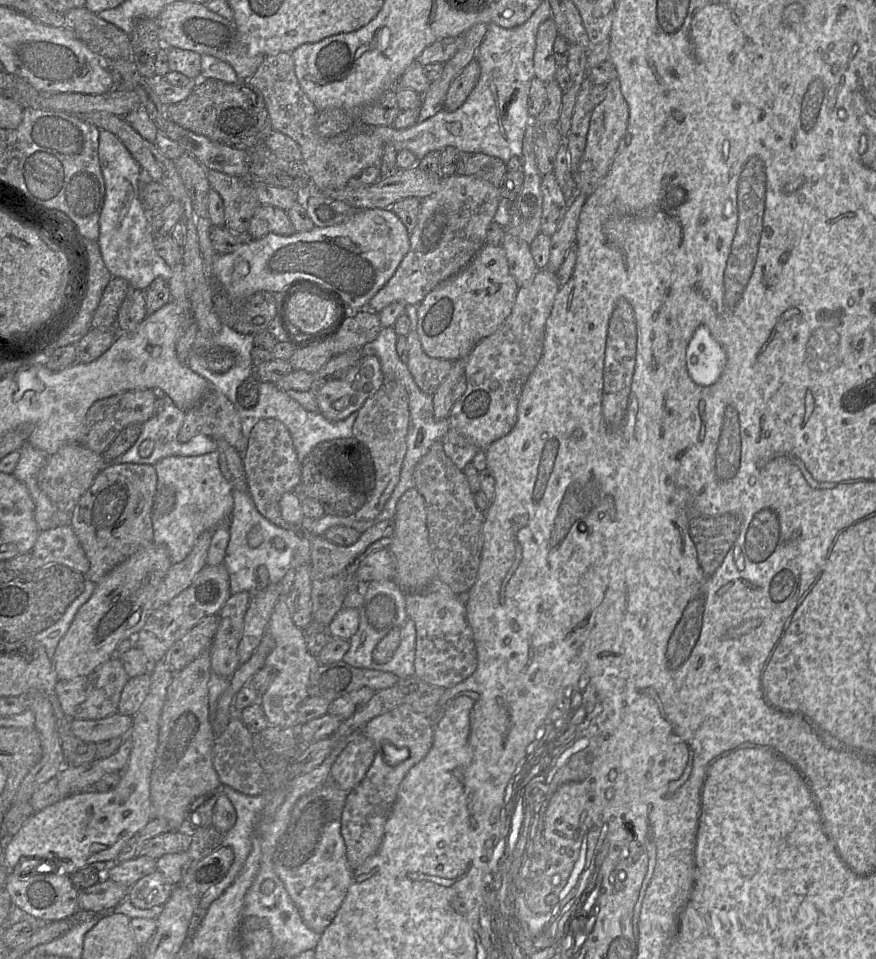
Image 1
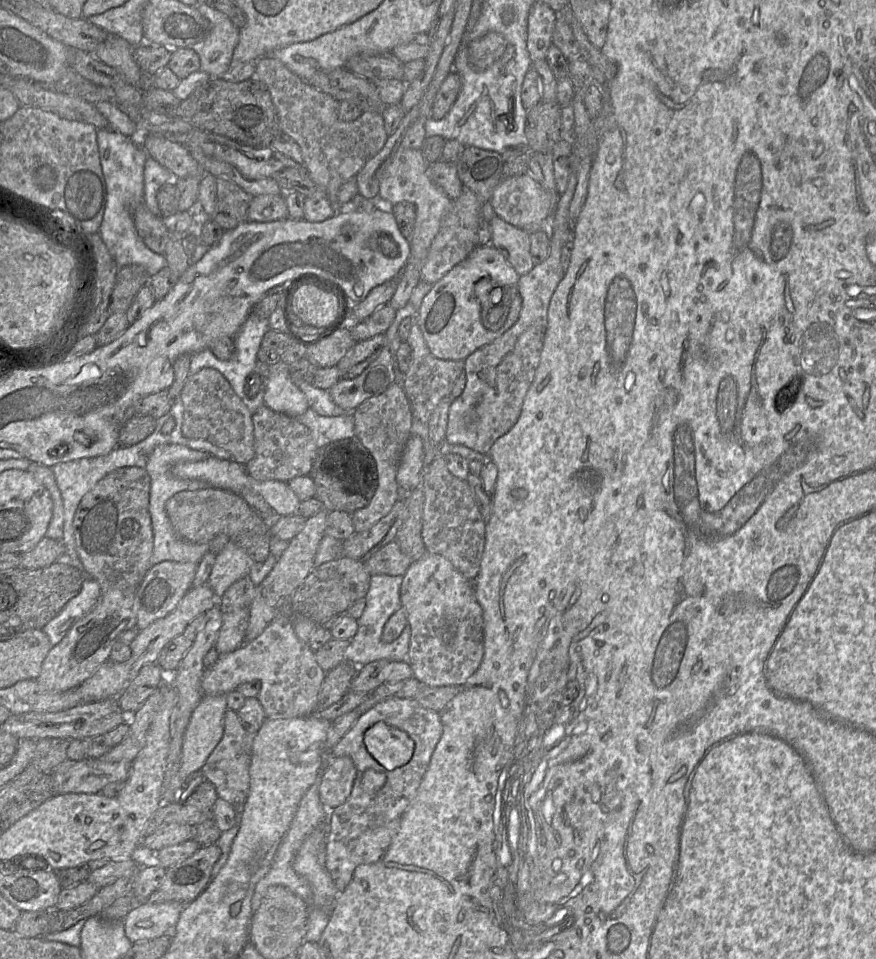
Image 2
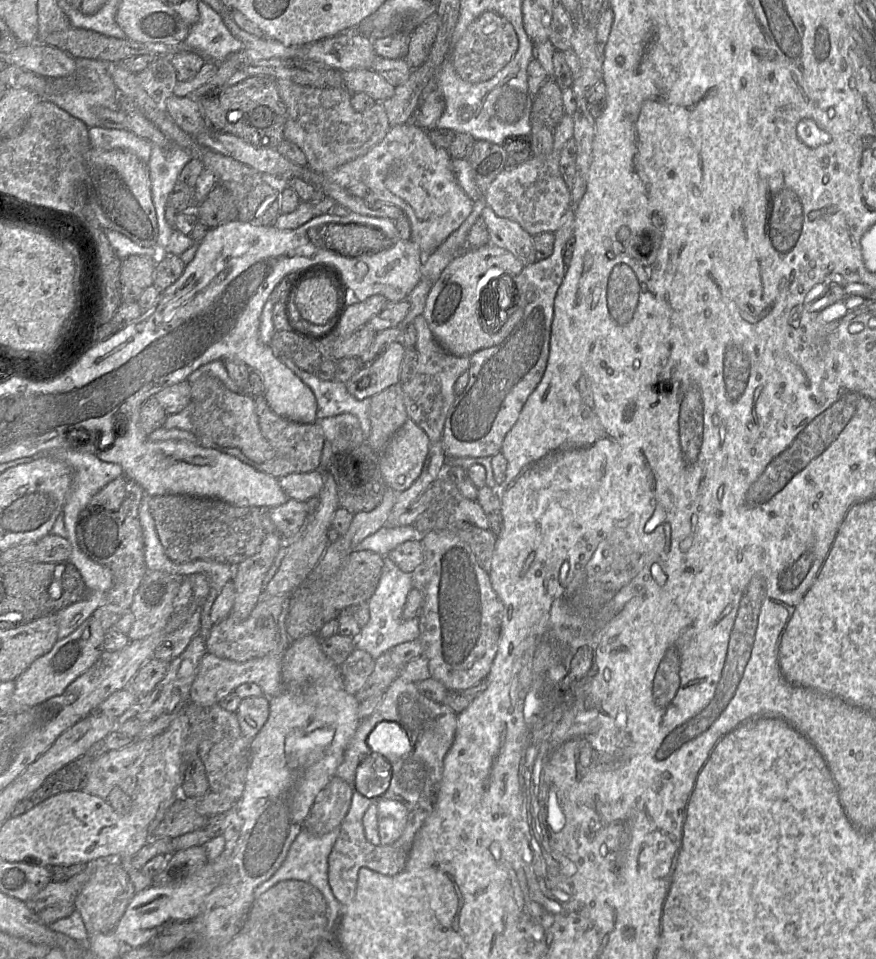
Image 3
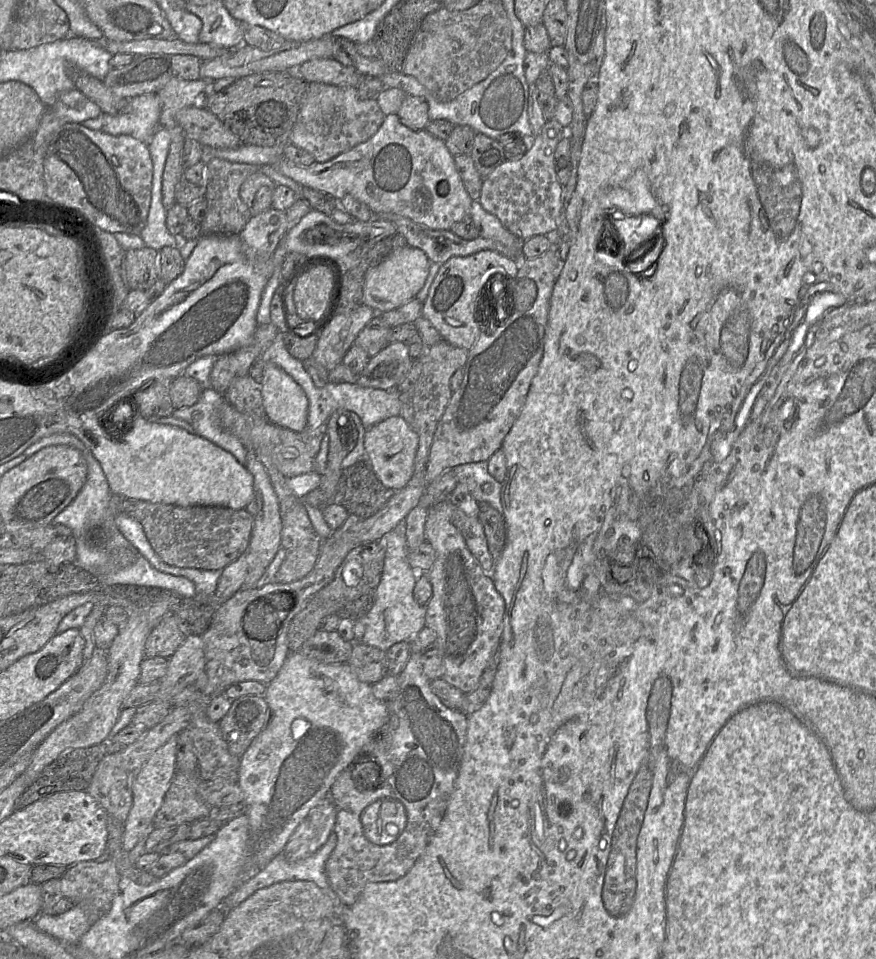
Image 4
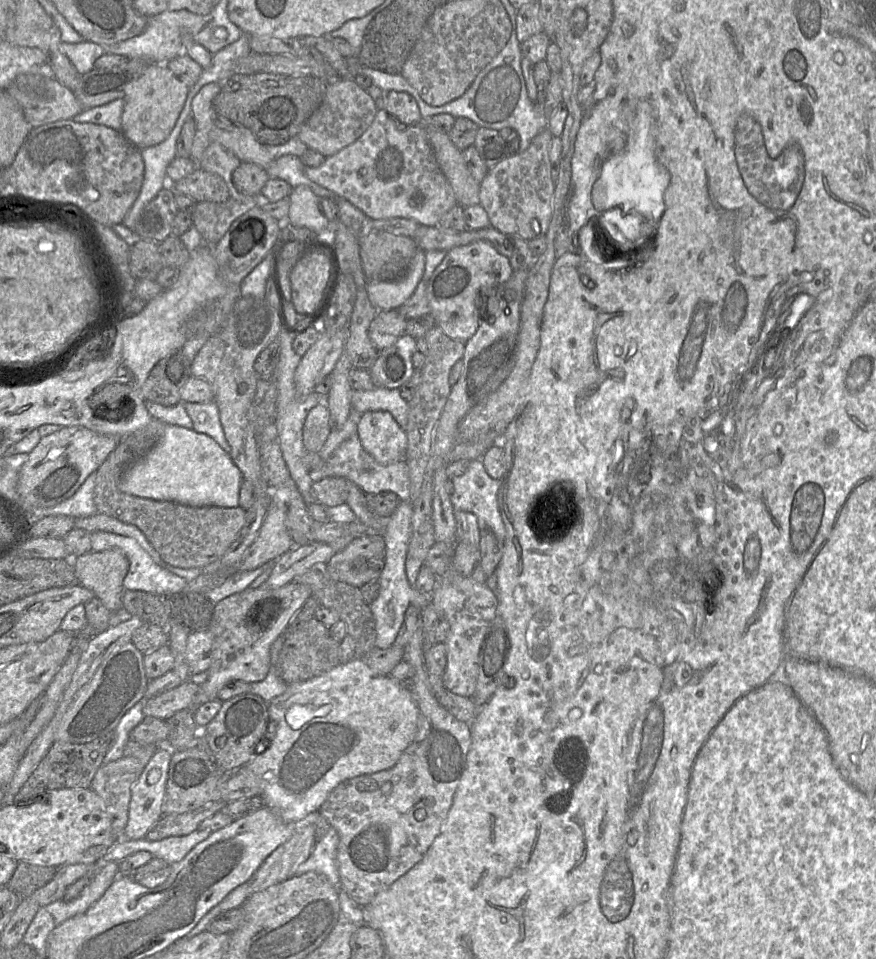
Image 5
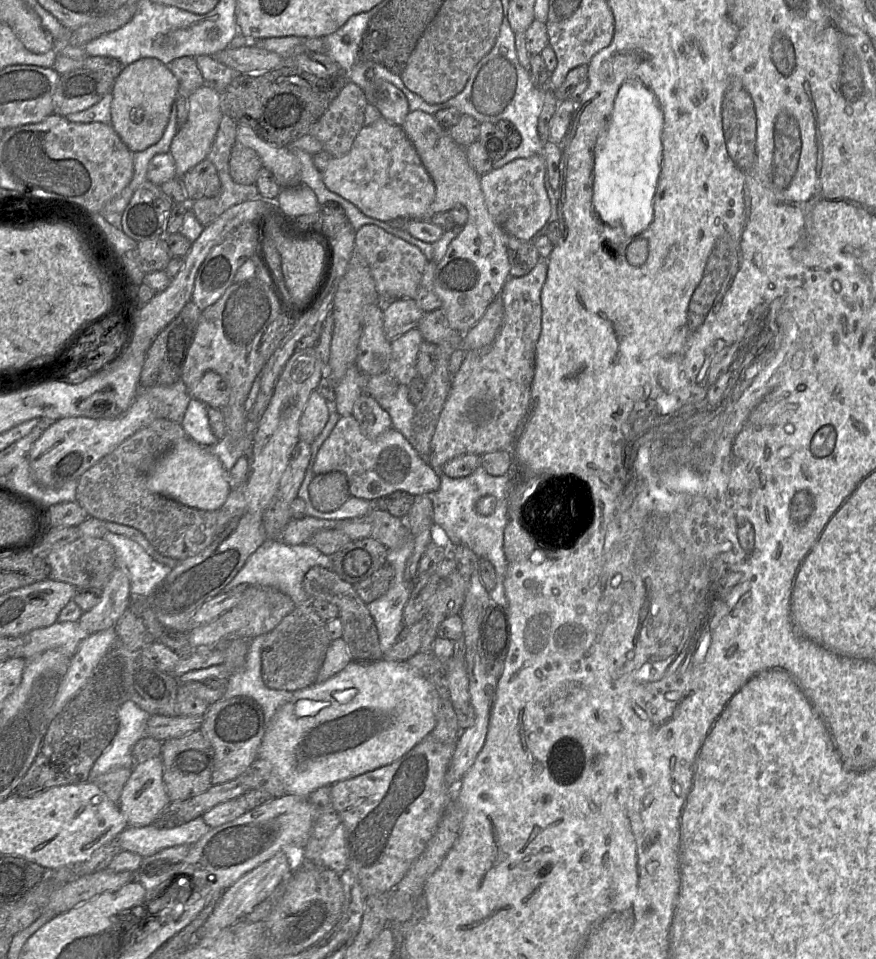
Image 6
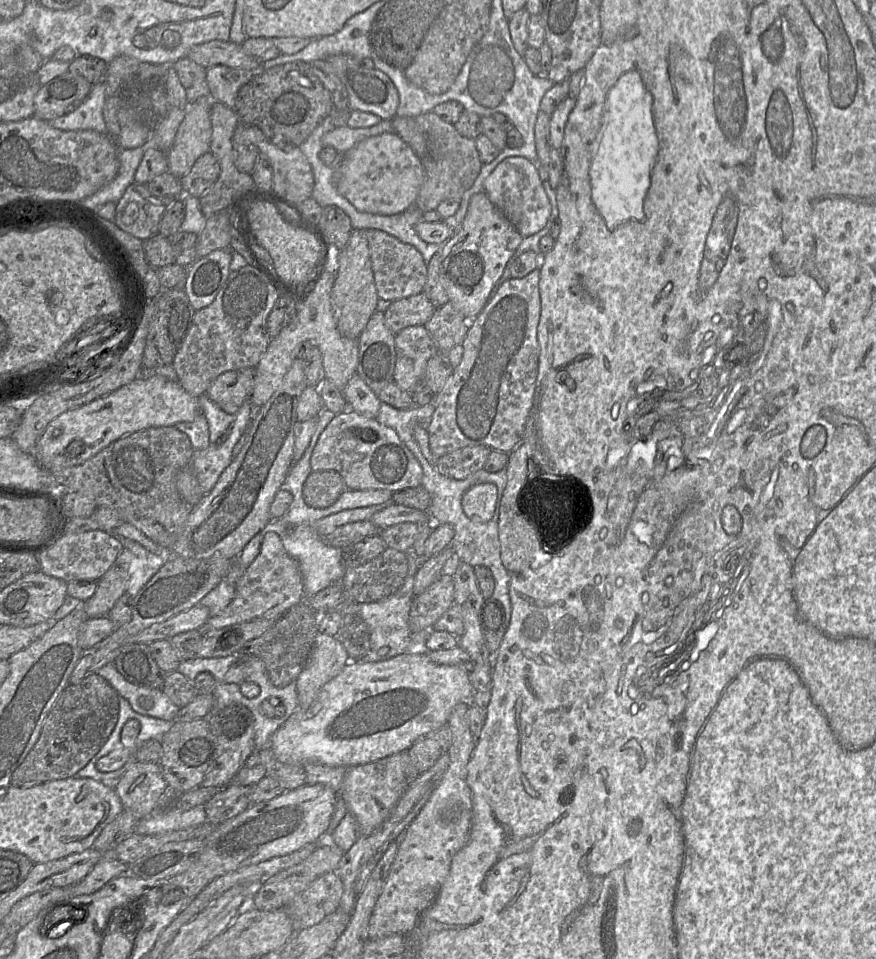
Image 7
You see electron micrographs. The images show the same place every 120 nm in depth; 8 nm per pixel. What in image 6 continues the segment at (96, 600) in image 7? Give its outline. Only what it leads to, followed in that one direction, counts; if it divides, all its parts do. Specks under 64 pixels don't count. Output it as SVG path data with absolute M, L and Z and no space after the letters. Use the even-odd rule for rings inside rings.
M116 567L101 590L98 604L83 612L79 618L80 627L89 635L113 627L129 608L130 596L129 577L121 568Z

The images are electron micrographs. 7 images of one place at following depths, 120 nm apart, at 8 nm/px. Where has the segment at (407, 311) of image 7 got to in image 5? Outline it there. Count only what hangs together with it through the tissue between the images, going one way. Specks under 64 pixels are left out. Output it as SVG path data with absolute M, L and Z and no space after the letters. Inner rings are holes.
M397 309L378 311L369 326L370 340L379 351L393 345L405 334L407 320Z

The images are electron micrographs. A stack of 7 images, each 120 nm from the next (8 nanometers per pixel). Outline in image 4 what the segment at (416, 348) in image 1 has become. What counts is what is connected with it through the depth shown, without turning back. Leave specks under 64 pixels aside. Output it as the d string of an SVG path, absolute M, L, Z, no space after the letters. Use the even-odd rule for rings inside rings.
M423 315L414 321L422 337L422 351L418 358L422 364L422 373L416 384L407 392L400 392L400 415L418 434L419 443L415 456L414 475L425 472L434 434L451 397L450 380L456 370L463 368L467 362L468 352L464 348L447 342Z

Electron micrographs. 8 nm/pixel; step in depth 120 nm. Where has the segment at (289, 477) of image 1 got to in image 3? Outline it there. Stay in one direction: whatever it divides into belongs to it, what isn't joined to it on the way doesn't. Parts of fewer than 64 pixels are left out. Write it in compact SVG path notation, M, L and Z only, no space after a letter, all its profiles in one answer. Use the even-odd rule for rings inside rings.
M263 395L256 396L254 403L262 434L275 452L272 459L261 463L257 469L277 479L291 473L318 470L325 441L321 426L318 423L298 423L277 415Z

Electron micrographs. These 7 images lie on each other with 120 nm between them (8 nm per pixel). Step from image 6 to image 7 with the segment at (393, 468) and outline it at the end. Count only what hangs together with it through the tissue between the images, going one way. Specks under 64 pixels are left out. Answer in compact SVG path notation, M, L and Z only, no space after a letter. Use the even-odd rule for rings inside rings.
M347 409L331 420L321 433L310 458L312 471L338 472L352 491L386 489L393 493L420 486L423 470L396 431L376 418L363 416Z

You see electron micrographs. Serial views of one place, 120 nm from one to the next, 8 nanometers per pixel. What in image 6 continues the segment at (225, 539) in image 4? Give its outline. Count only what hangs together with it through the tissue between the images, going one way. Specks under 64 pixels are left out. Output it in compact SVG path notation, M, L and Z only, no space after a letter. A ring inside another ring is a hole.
M159 418L124 440L113 452L104 456L77 479L76 501L91 517L127 525L139 530L162 555L183 560L208 547L222 533L231 514L228 510L201 510L150 491L146 479L154 464L178 441L188 437L180 423Z

